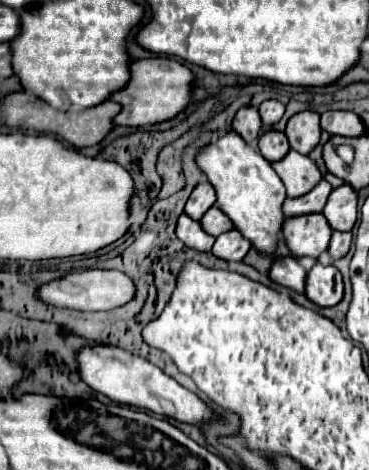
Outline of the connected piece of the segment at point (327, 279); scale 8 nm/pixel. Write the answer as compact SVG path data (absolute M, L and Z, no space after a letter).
M316 263L308 271L306 279L306 297L316 303L318 307L334 307L344 297L344 285L342 275L336 267L324 267Z

